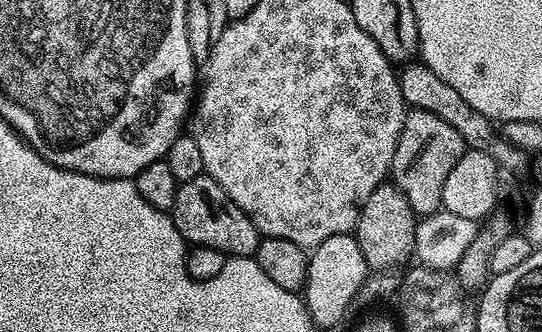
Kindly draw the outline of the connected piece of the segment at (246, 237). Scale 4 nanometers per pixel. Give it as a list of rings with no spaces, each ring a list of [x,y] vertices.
[[[206,174],[180,184],[170,214],[185,244],[218,249],[229,257],[255,256],[262,238],[250,217],[242,213],[242,209],[238,209],[228,194]]]

